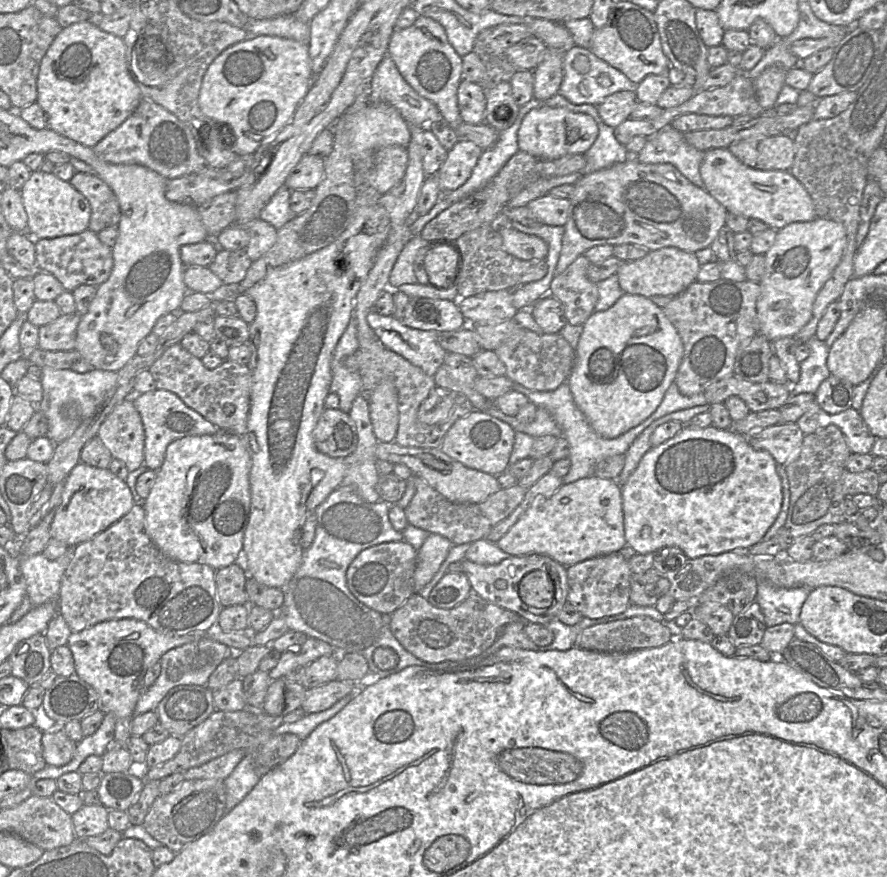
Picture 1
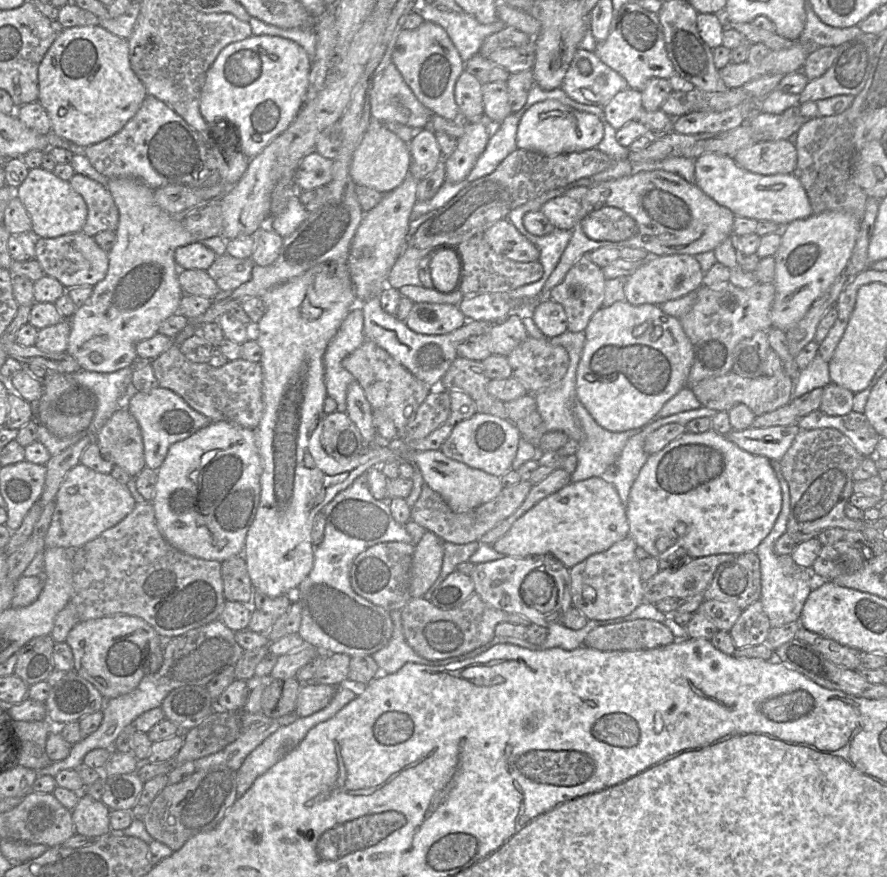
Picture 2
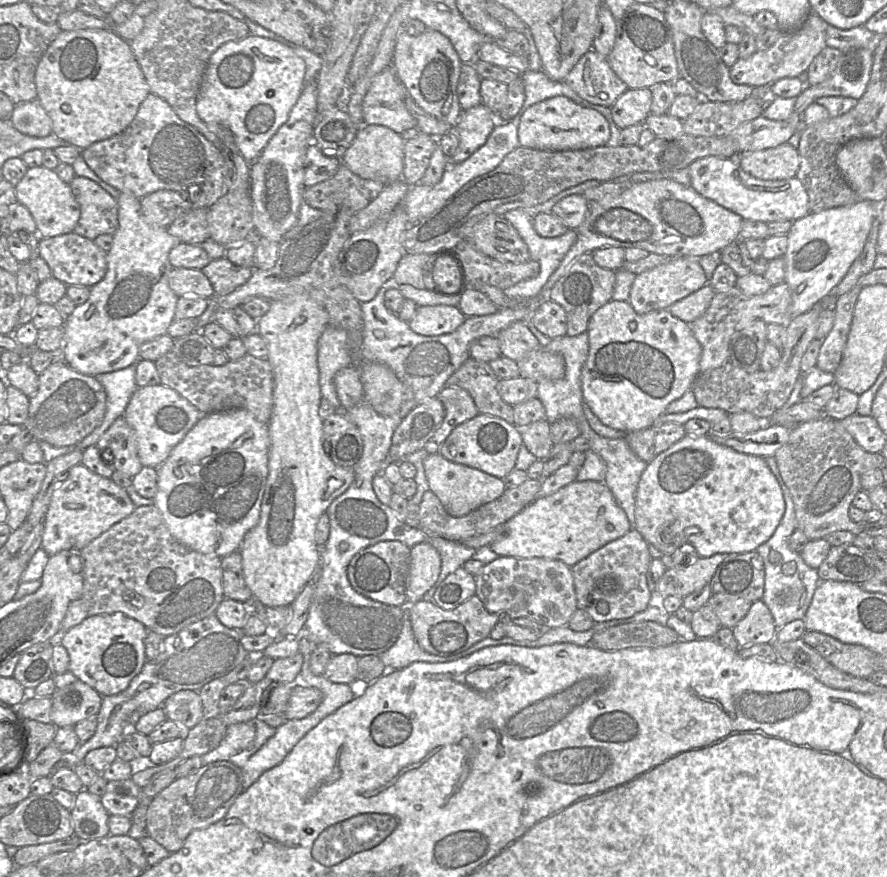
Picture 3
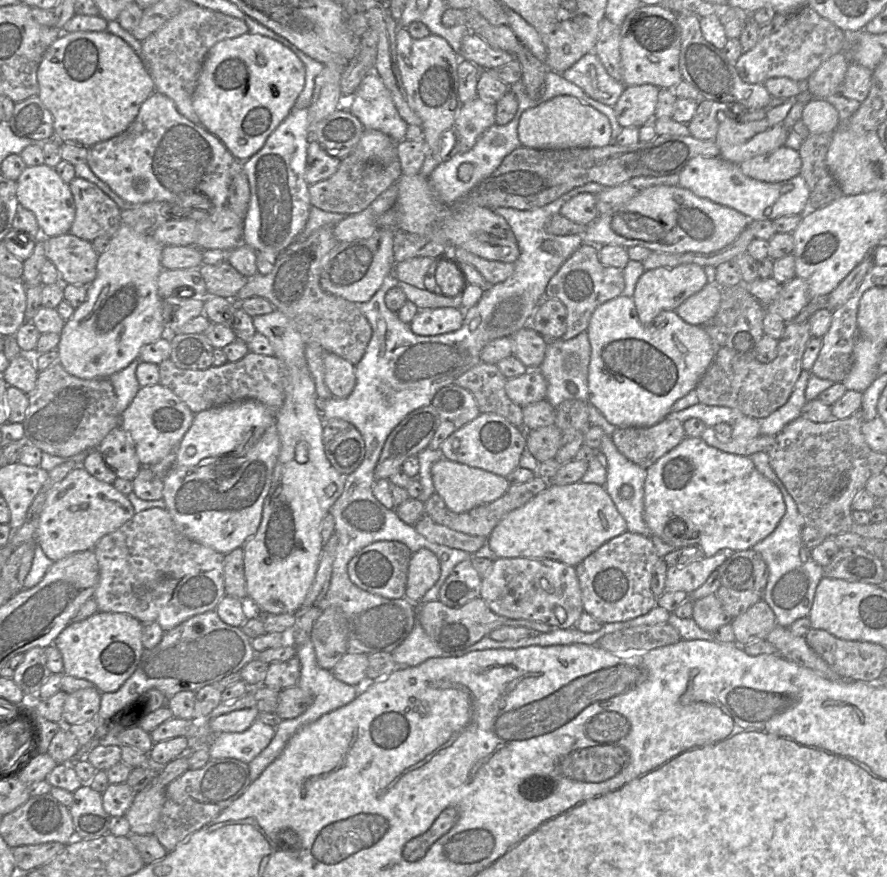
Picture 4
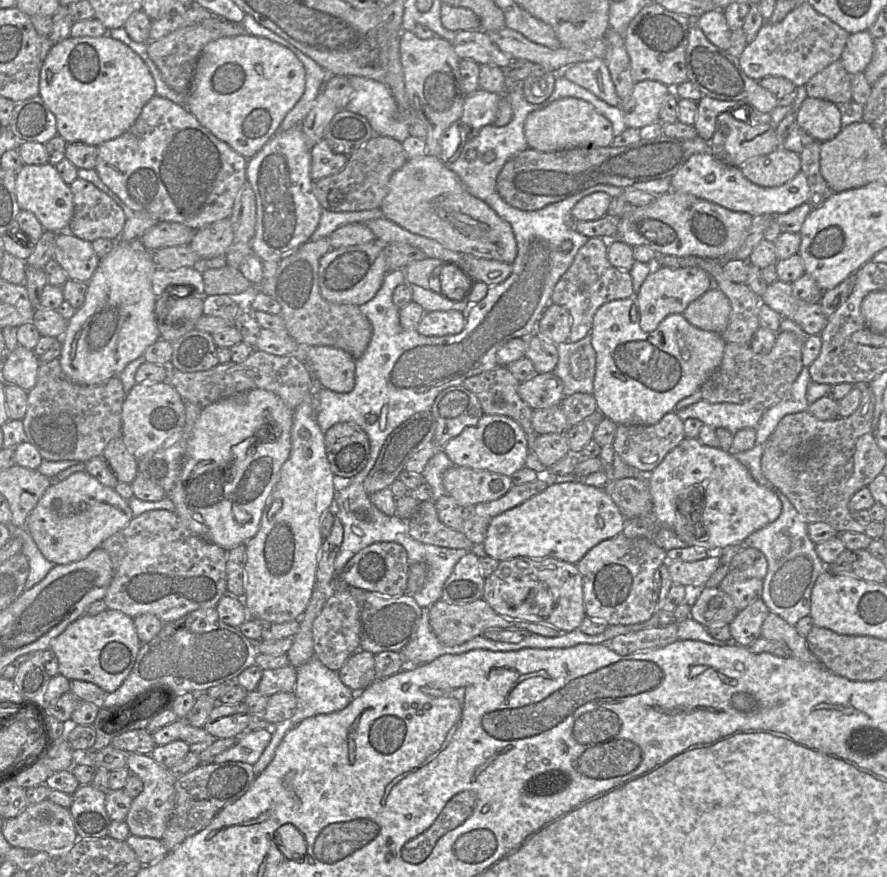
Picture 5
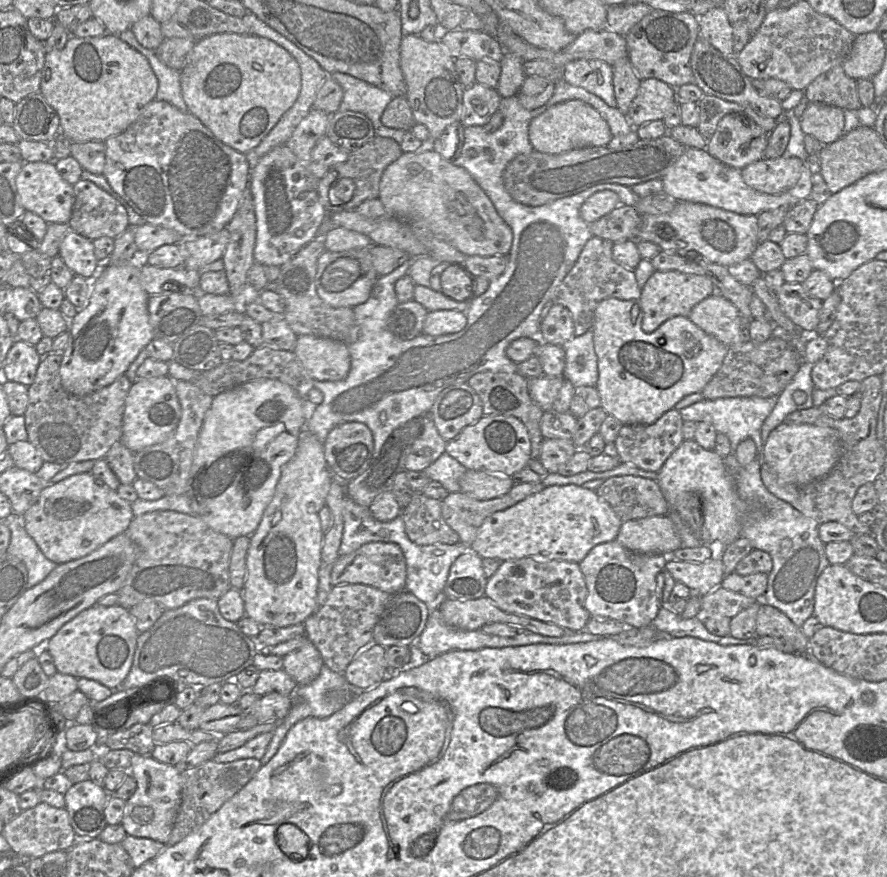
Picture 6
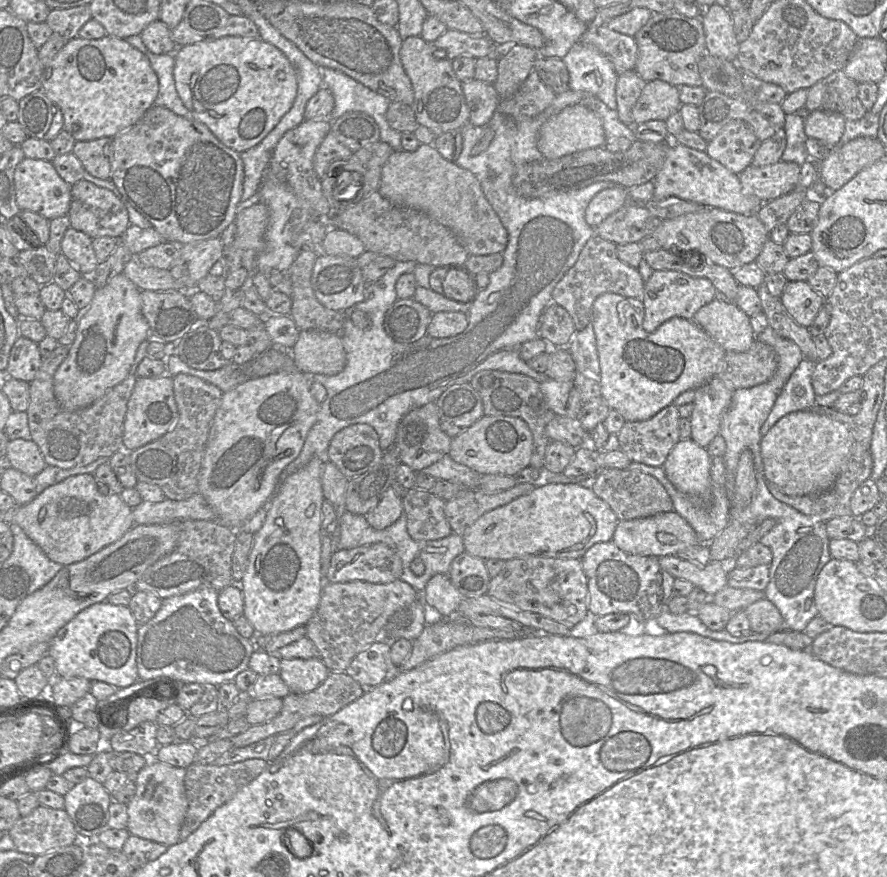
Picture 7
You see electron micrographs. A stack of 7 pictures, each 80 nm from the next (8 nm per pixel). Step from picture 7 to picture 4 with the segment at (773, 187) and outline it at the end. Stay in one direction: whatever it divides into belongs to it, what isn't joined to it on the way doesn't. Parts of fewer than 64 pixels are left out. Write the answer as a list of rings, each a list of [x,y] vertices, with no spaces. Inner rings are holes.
[[[785,145],[742,162],[741,171],[755,180],[776,183],[800,175],[802,160],[799,151]]]

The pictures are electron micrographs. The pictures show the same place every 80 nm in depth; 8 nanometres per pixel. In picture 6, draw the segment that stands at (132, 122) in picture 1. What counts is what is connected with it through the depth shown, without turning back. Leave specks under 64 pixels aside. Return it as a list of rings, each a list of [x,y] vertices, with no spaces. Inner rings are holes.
[[[153,100],[143,110],[139,118],[124,132],[105,141],[106,154],[103,175],[113,190],[118,193],[146,223],[173,229],[183,240],[196,238],[220,231],[228,225],[236,213],[242,198],[249,192],[250,165],[246,155],[220,141],[196,116],[181,111],[167,101]]]

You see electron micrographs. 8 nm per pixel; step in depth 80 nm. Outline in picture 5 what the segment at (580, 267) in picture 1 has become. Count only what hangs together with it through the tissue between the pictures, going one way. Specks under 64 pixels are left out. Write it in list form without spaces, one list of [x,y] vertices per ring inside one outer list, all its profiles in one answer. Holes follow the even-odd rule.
[[[591,237],[578,250],[571,266],[561,276],[553,289],[551,302],[564,306],[571,314],[571,331],[568,342],[576,342],[591,331],[596,311],[606,302],[633,296],[629,272],[614,267],[608,260],[609,240]]]

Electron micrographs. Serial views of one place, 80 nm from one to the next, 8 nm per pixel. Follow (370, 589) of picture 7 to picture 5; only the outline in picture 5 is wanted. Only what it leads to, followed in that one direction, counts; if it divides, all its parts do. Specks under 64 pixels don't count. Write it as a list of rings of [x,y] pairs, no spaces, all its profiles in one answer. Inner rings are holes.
[[[346,586],[335,587],[312,625],[314,654],[327,668],[338,672],[360,648],[361,611]]]

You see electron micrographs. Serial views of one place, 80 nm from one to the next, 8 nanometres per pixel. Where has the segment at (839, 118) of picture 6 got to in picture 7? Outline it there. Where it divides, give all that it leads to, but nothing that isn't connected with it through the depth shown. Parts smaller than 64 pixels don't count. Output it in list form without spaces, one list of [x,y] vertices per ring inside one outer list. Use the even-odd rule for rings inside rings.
[[[815,110],[804,118],[804,132],[809,138],[824,141],[828,146],[839,144],[845,128],[845,118],[837,112]]]

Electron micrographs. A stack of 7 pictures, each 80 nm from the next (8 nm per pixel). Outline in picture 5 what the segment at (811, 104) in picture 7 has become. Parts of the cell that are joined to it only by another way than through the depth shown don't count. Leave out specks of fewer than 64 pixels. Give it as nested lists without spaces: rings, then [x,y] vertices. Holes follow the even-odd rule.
[[[837,60],[815,74],[806,83],[807,96],[830,101],[834,104],[852,100],[850,74],[841,60]]]

